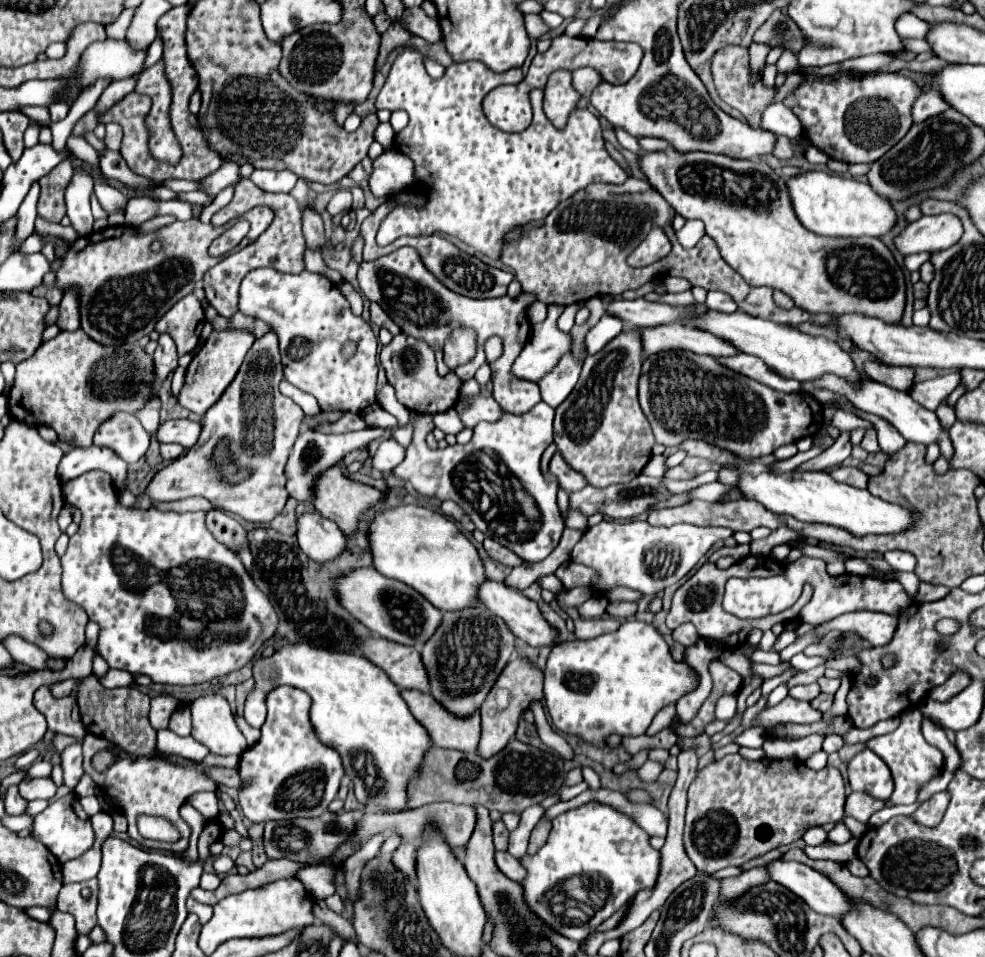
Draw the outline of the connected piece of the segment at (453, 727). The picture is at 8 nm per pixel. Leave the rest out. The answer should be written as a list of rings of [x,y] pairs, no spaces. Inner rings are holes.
[[[402,690],[400,694],[408,704],[412,716],[426,728],[434,746],[474,752],[480,740],[480,714],[458,718],[446,712],[430,694],[416,690]]]

